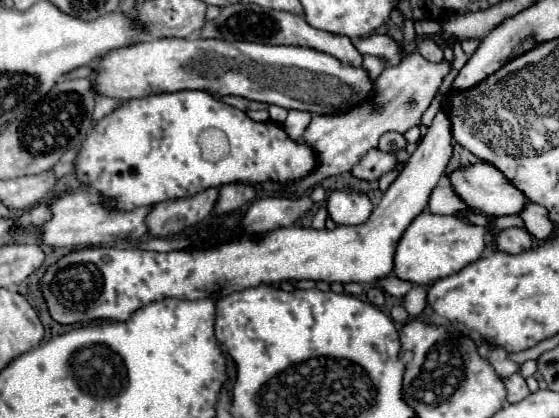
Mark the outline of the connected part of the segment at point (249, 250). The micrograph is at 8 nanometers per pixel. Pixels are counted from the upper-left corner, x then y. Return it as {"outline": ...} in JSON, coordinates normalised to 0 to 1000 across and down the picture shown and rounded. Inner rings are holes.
{"outline":[[[798,266],[780,270],[762,328],[723,395],[708,433],[683,467],[655,533],[587,548],[512,543],[465,562],[458,577],[444,562],[404,577],[376,596],[272,605],[250,596],[157,591],[114,610],[86,639],[72,672],[75,706],[89,754],[111,778],[147,773],[161,763],[225,768],[243,739],[268,720],[297,711],[318,715],[390,715],[415,696],[458,687],[465,677],[501,677],[519,667],[562,672],[637,672],[669,677],[705,648],[708,586],[726,543],[766,490],[769,462],[780,447],[809,376],[809,313]]]}

